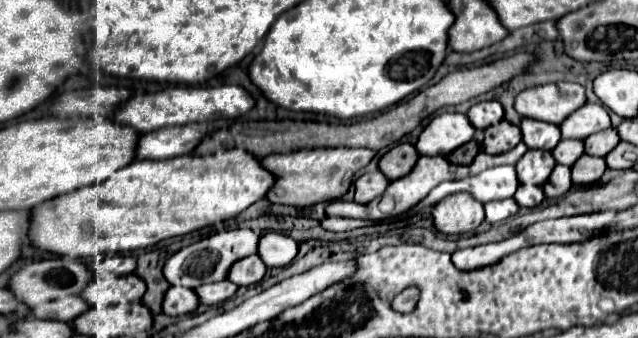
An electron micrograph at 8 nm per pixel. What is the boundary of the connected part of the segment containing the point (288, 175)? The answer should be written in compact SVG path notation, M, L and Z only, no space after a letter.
M311 148L311 150L297 150L297 152L287 152L287 154L271 154L261 160L261 164L281 176L277 180L275 188L267 192L267 198L275 204L287 204L287 206L313 206L319 202L327 200L337 200L341 198L359 168L365 168L377 152L369 148Z

